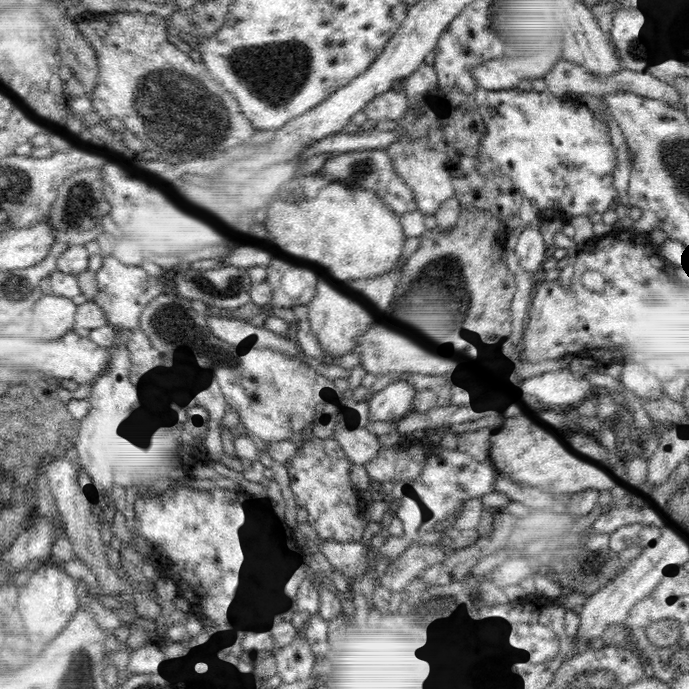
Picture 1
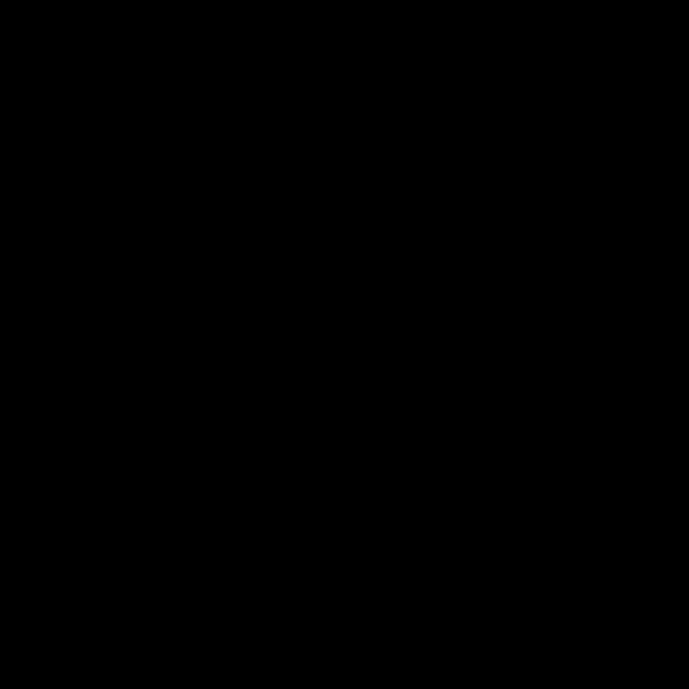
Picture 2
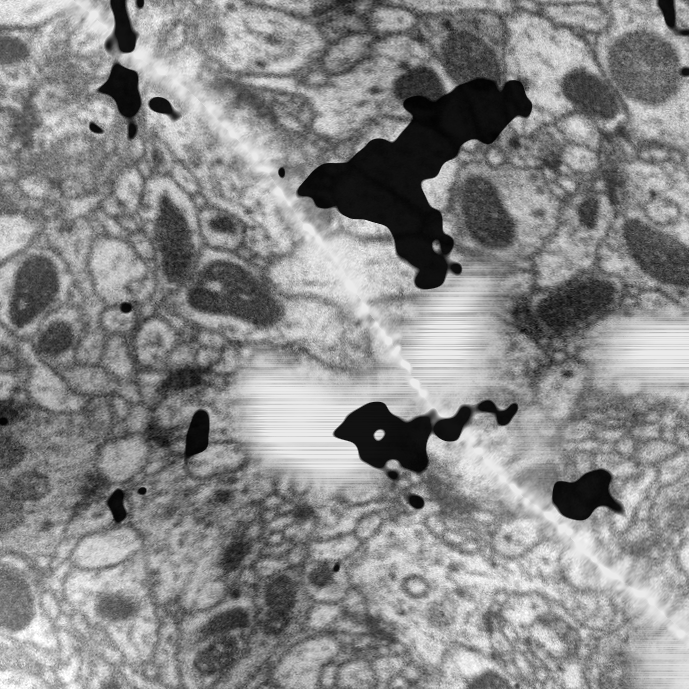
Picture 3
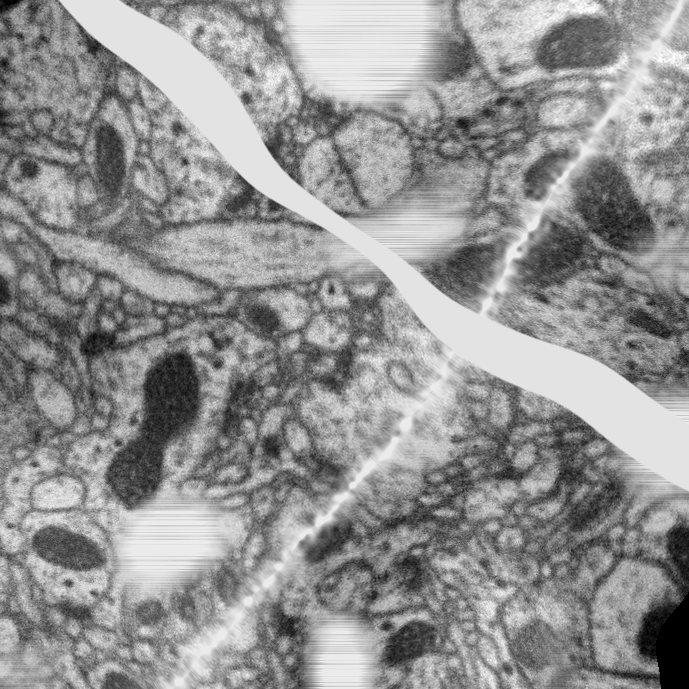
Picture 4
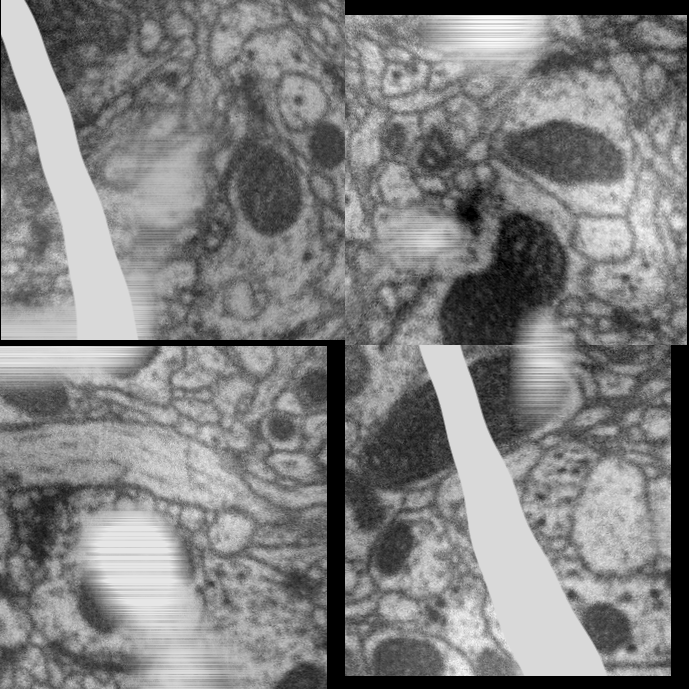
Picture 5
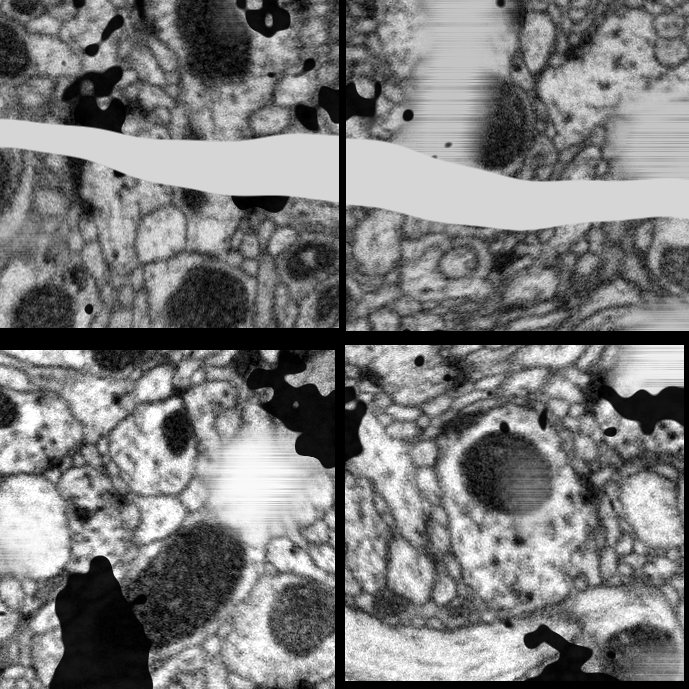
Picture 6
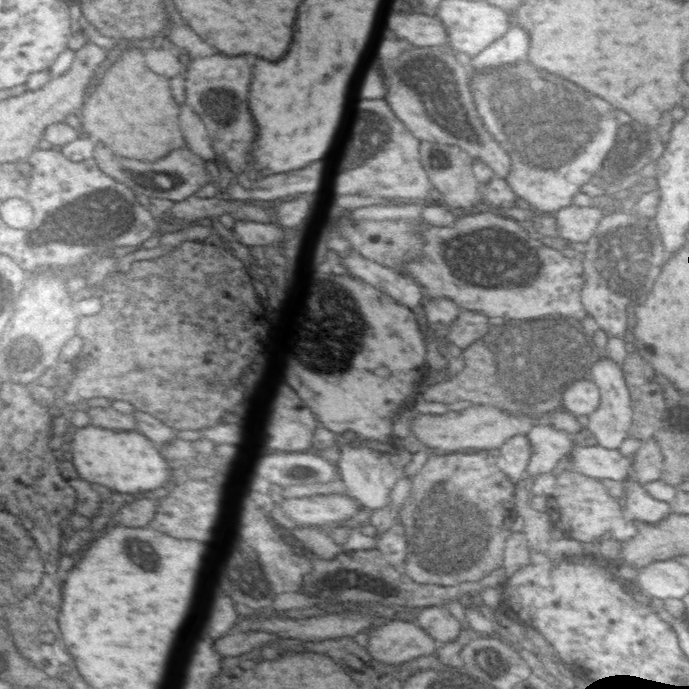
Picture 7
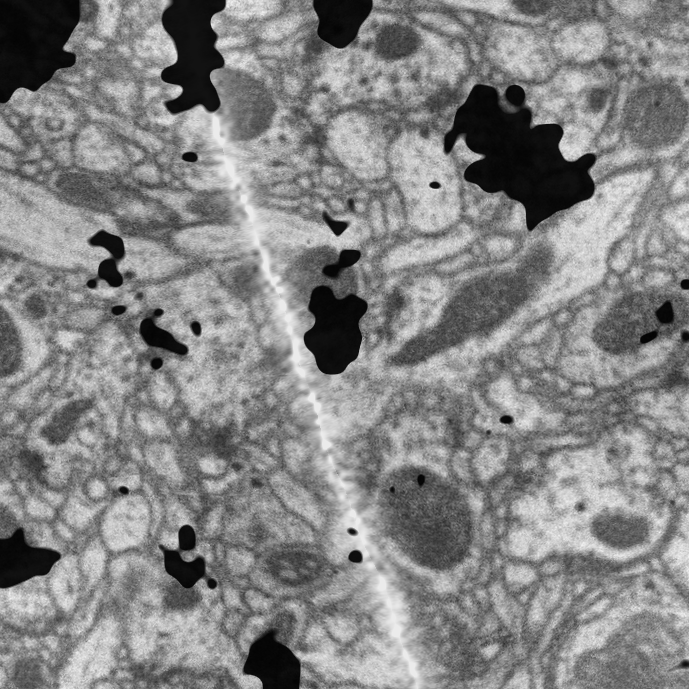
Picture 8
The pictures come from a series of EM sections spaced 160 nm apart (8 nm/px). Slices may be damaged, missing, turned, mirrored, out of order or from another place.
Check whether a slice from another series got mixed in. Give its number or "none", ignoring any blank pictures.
7

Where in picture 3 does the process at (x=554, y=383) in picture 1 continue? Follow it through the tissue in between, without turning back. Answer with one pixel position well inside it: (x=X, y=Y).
(x=656, y=303)

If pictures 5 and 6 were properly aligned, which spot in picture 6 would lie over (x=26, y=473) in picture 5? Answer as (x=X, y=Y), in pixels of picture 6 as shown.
(x=622, y=575)

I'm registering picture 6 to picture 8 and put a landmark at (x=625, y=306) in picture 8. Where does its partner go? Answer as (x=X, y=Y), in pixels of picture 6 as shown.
(x=295, y=599)

